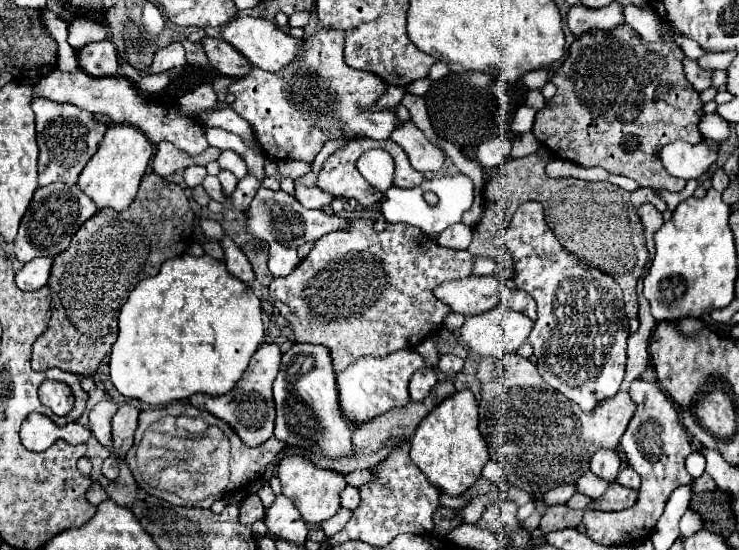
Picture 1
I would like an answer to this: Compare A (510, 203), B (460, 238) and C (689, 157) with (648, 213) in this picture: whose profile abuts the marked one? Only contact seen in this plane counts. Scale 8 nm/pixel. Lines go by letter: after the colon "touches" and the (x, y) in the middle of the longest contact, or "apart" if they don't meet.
A: touches (643, 228)
B: apart
C: apart

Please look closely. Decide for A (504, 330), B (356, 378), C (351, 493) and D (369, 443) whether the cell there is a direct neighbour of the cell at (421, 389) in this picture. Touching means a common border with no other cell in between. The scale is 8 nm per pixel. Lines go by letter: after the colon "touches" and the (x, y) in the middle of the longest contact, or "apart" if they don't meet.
A: apart
B: touches (410, 379)
C: apart
D: touches (423, 398)

